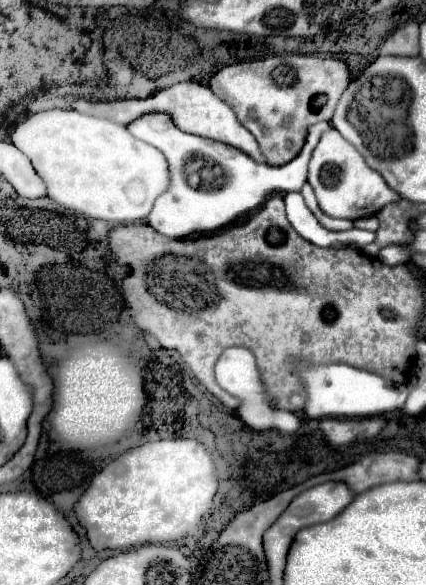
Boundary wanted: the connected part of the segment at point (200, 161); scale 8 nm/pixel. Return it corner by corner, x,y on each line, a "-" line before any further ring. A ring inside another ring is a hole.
167,113
141,115
139,119
135,119
135,123
127,125
127,131
131,131
131,135
135,135
137,139
143,139
145,143
157,147
169,163
169,187
155,201
147,217
149,225
161,235
167,235
171,239
183,239
195,231
207,233
221,229
239,215
257,209
263,199
273,191
299,191
301,185
307,181
307,163
311,159
311,153
321,133
327,129
329,123
325,121
311,125
301,153
281,167
271,167
253,161
249,155
241,153
235,147
183,133
175,127
173,119

